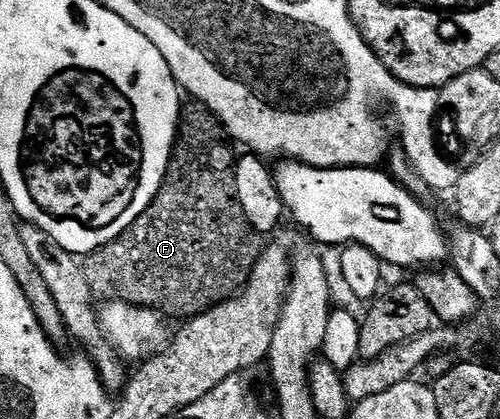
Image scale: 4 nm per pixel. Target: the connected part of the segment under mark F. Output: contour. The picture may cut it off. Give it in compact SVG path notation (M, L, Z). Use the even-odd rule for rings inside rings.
M193 100L182 109L173 157L166 165L165 179L158 186L157 195L149 202L149 207L115 240L84 255L81 267L94 296L105 302L147 306L170 319L188 320L215 308L245 287L261 255L263 238L255 228L251 228L251 220L247 220L243 204L239 204L237 199L232 148L225 127L208 106Z

